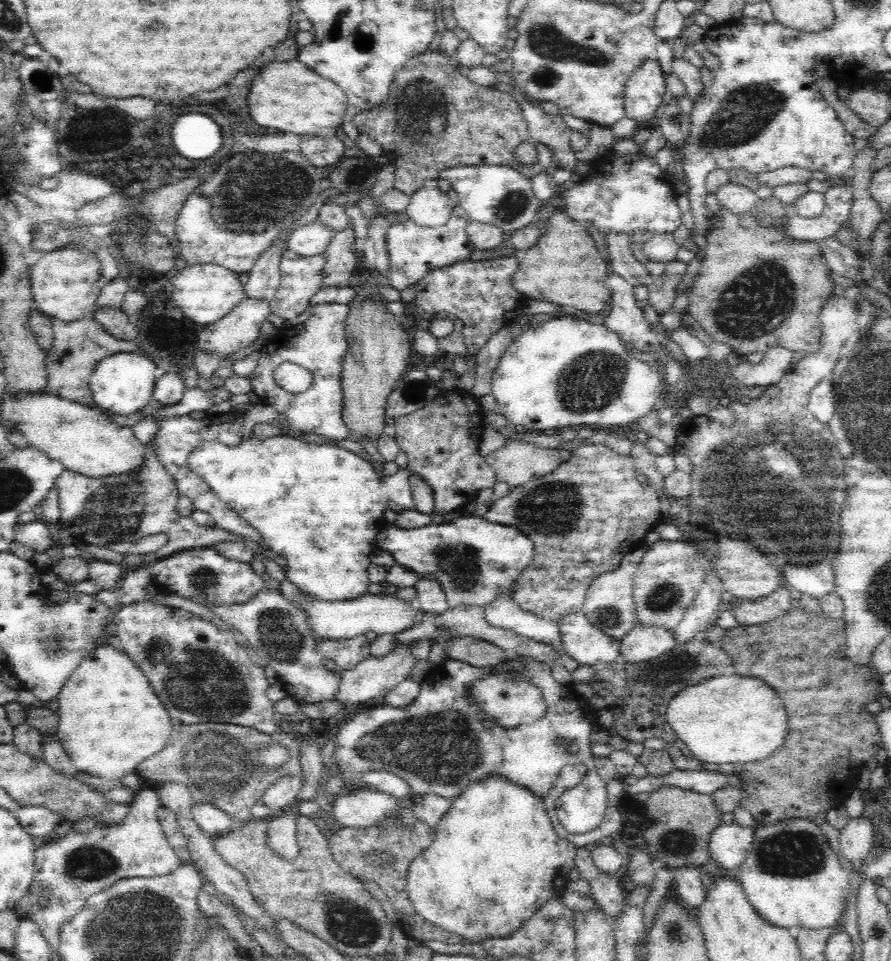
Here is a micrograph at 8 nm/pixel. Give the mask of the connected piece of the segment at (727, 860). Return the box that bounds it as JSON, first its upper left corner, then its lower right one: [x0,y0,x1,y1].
[708,817,851,929]

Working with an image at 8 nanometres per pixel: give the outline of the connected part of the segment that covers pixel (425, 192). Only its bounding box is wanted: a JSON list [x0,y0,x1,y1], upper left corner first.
[405,180,453,229]

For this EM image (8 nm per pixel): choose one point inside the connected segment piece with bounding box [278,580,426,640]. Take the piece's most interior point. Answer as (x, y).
(384, 614)

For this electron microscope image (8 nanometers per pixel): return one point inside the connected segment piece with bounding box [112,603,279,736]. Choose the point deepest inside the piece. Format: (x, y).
(202, 674)

